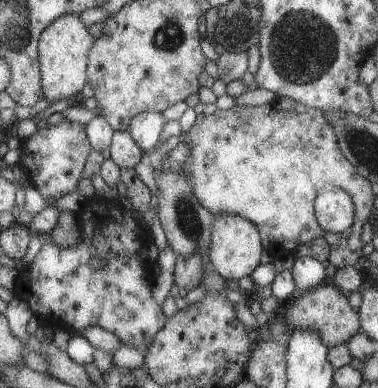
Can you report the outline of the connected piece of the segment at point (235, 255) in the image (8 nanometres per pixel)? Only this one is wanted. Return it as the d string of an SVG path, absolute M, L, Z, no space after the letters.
M227 213L214 216L207 260L217 274L226 280L236 281L243 276L251 275L252 270L259 264L259 254L262 249L259 229L252 221Z

